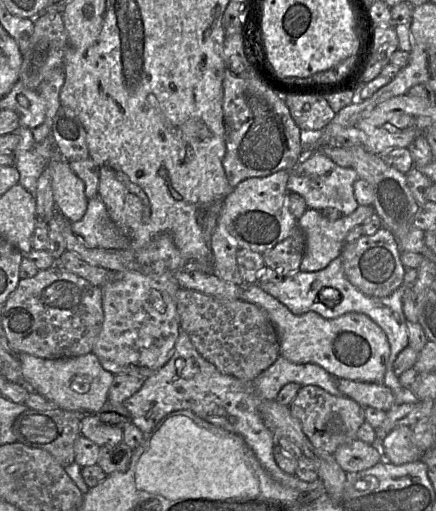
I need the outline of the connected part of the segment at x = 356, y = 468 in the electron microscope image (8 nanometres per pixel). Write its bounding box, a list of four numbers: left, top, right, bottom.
[333,439,382,473]

